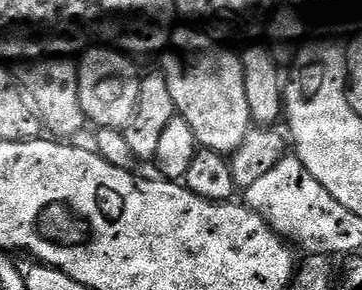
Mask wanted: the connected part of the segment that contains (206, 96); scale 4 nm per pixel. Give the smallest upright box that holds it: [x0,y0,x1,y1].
[161,29,253,156]

